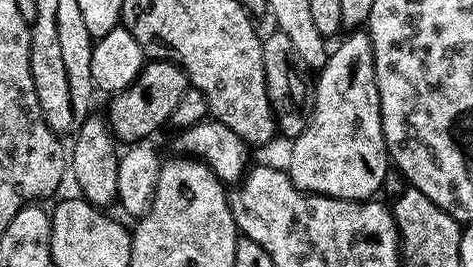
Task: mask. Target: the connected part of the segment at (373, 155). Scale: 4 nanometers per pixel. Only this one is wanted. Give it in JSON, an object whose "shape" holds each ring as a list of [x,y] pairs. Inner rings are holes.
{"shape":[[[352,32],[340,47],[328,55],[328,62],[319,71],[317,82],[314,82],[314,101],[307,128],[296,138],[291,139],[292,151],[288,154],[286,169],[292,177],[296,189],[305,194],[321,194],[327,198],[367,202],[375,199],[390,171],[388,145],[382,132],[380,115],[380,97],[376,83],[376,69],[372,55],[372,41],[367,33]]]}

